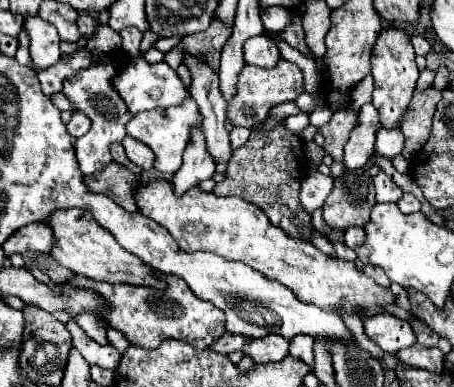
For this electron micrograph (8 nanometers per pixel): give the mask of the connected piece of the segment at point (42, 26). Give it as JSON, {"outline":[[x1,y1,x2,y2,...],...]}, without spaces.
{"outline":[[38,16,26,18,24,28,30,36,30,68,38,72,54,66,62,58,56,28]]}

